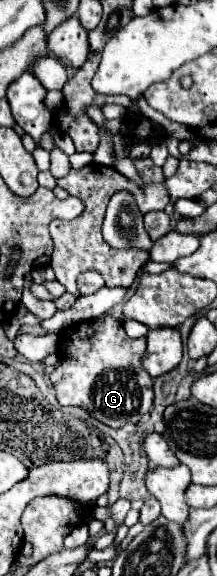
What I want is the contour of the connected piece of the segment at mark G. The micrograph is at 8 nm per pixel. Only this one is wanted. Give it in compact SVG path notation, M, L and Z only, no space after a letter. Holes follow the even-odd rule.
M100 316L100 318L86 320L86 322L80 322L76 326L62 330L60 344L62 344L64 356L58 362L58 366L54 368L50 380L52 380L54 392L56 392L56 400L62 406L82 406L96 420L100 420L112 428L122 428L128 422L136 424L150 410L152 398L154 398L154 392L152 392L154 380L142 366L142 356L146 352L146 338L130 338L116 320L108 320L106 316ZM98 322L102 326L94 328Z

